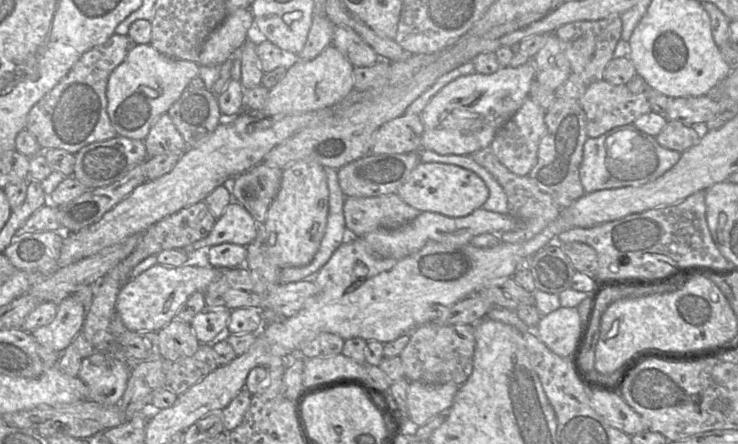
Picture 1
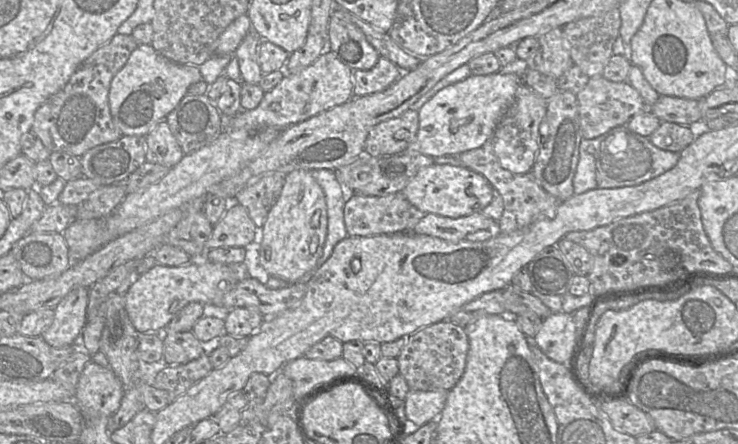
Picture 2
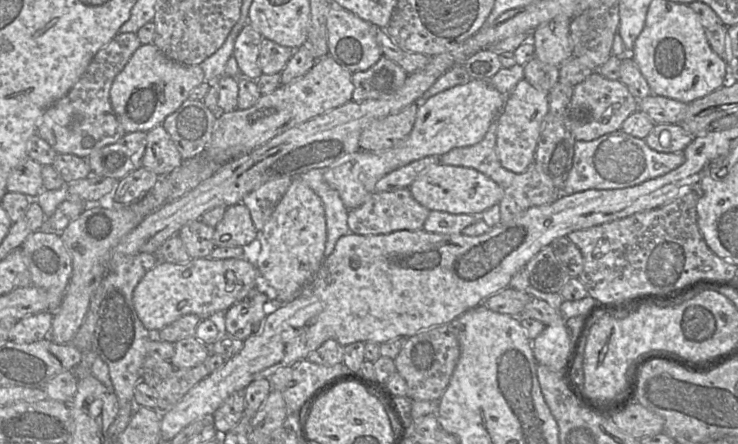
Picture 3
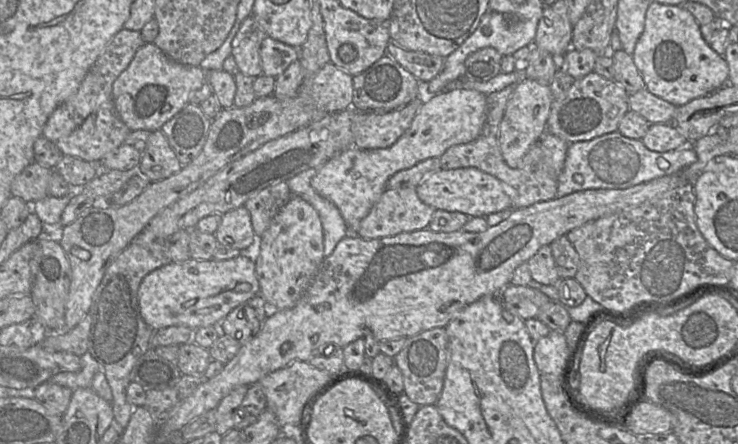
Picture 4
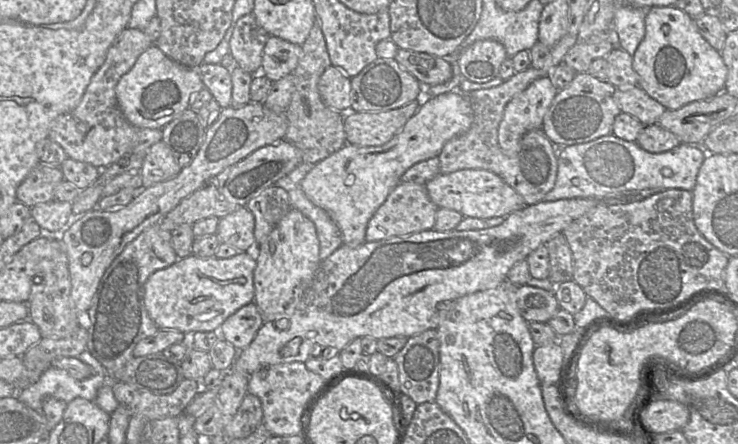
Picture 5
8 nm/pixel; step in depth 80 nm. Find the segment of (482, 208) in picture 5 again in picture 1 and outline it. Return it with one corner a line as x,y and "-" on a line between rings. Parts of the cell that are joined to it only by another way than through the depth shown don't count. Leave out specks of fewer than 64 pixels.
420,162
396,194
418,211
465,217
483,206
489,197
489,190
485,182
471,170
452,164

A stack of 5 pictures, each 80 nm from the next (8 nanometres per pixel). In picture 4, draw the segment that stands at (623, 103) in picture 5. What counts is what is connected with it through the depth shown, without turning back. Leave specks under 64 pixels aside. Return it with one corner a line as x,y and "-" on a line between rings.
643,88
629,95
630,110
643,116
650,124
672,123
677,106

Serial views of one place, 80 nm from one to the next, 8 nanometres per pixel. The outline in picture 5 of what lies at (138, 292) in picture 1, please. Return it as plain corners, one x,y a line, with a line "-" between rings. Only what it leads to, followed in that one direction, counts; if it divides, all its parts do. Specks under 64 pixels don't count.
239,252
228,259
200,258
193,254
178,259
171,266
154,272
144,285
145,308
159,329
175,329
185,334
214,331
238,309
254,301
253,274
256,260
246,252

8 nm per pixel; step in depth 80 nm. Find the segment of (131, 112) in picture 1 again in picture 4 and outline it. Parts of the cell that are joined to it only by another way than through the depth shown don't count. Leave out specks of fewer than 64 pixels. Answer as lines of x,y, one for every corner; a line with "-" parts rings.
145,43
135,53
128,67
112,84
112,97
119,118
131,130
148,130
153,132
175,116
189,103
192,92
200,89
206,82
206,72
200,66
183,65
170,59
161,49
152,43

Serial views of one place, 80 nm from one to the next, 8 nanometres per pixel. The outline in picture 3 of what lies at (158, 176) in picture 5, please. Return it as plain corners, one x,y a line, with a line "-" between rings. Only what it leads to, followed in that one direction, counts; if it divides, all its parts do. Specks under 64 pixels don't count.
162,124
147,132
147,146
142,159
144,168
164,177
182,163
181,154

